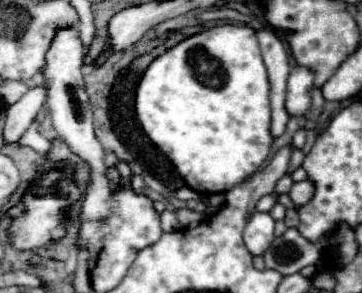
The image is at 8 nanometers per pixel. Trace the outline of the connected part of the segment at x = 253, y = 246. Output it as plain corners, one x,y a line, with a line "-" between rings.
255,213
249,219
249,223
245,227
245,233
243,233
243,241
245,241
247,251
253,257
263,255
267,251
267,247
271,245
273,227
275,227
275,221
271,219
269,213

